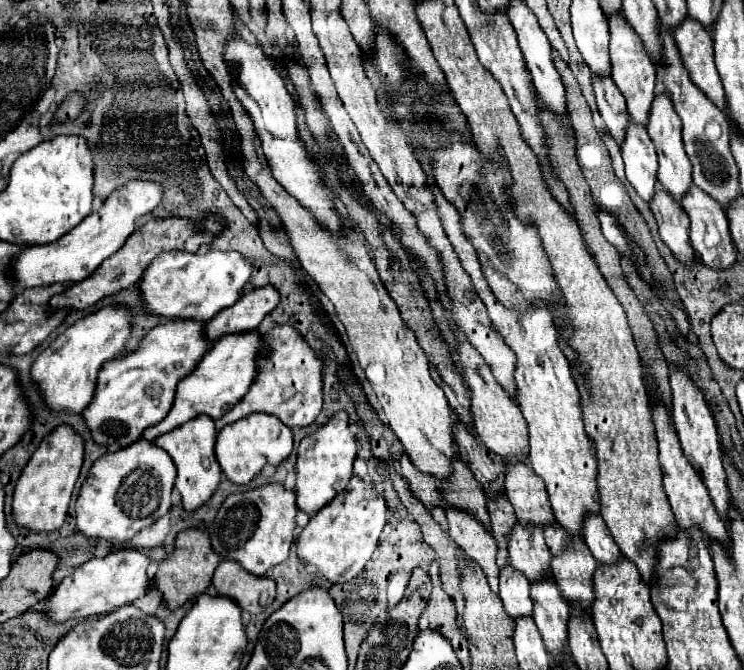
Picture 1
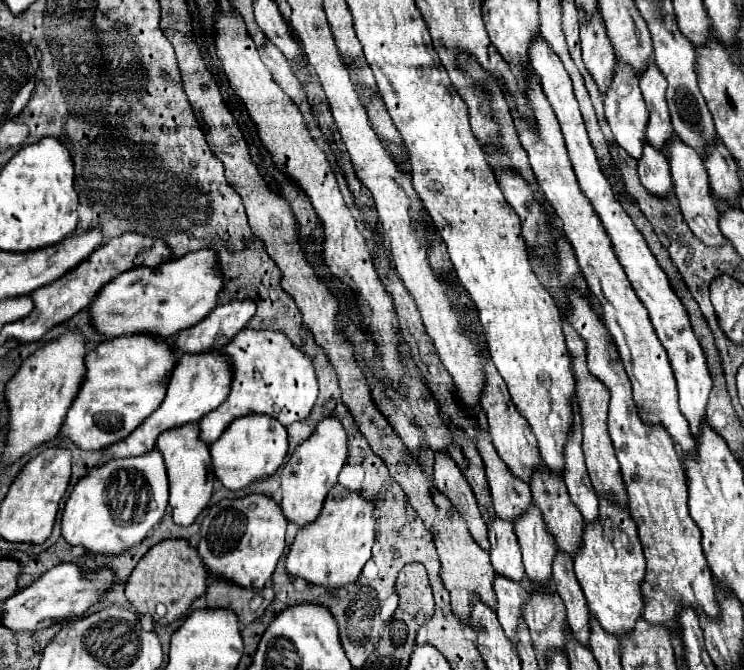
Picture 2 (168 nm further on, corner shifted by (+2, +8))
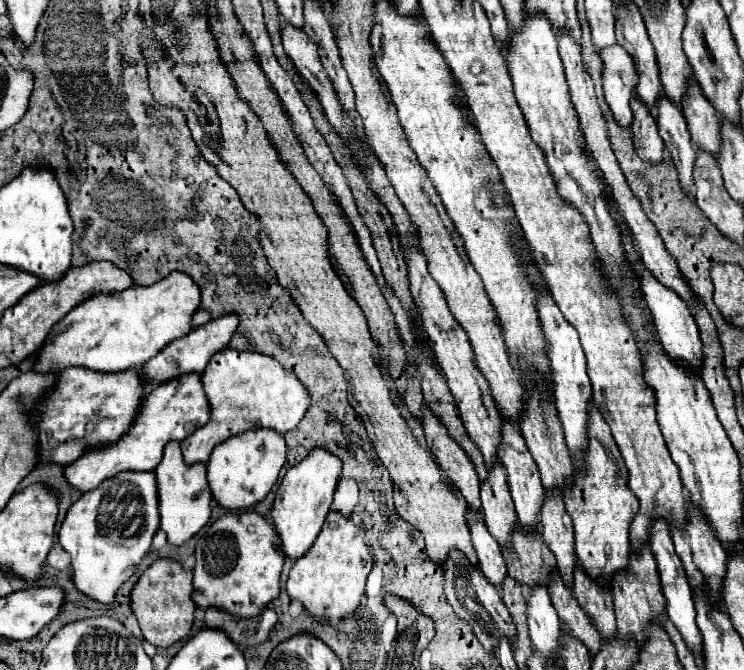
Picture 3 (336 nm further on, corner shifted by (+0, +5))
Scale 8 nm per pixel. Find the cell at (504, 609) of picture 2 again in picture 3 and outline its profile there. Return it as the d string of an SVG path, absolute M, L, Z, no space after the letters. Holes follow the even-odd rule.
M467 511L467 523L469 523L469 529L471 529L473 547L475 547L477 557L479 557L479 569L483 571L485 579L491 585L495 585L497 591L501 591L503 575L507 575L503 553L499 551L499 545L495 543L495 539L489 535L481 515Z

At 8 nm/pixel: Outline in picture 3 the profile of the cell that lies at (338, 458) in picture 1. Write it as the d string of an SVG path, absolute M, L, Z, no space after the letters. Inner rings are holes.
M315 447L315 451L311 451L303 461L287 469L285 477L281 479L273 503L273 523L281 539L281 549L287 557L299 559L317 539L333 503L333 493L341 477L341 465L341 459L331 455L331 451Z

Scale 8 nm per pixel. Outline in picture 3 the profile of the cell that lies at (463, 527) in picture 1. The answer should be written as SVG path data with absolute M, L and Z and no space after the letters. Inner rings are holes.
M423 405L423 431L425 431L425 437L427 437L427 445L431 447L439 467L447 473L451 483L465 497L467 507L471 511L481 513L479 477L475 473L475 467L473 467L471 459L465 455L465 451L457 443L451 441L443 423L437 417L433 417L431 411L425 405Z

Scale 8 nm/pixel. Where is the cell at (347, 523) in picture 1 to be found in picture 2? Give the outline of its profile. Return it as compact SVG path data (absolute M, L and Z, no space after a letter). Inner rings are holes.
M335 486L325 500L325 508L317 518L317 524L309 524L305 532L297 532L285 560L287 574L303 578L311 586L321 586L327 592L355 584L363 566L371 558L371 546L375 542L373 510L373 504L361 494Z

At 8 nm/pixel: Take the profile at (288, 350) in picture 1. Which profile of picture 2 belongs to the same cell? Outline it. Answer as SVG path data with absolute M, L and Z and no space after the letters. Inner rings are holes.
M245 328L225 348L221 348L221 354L229 358L233 368L231 392L217 410L199 420L201 442L213 444L235 418L247 414L267 414L277 418L283 426L301 422L309 416L319 394L313 364L283 332Z

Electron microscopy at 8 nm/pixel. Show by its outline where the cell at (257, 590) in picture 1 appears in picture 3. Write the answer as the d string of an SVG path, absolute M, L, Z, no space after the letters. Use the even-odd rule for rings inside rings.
M209 607L205 611L205 623L207 627L221 627L227 631L227 635L233 639L233 643L241 647L253 647L263 643L269 637L269 631L273 629L277 621L277 615L271 607L263 609L259 617L243 619L235 617L227 611L221 611L217 607Z

